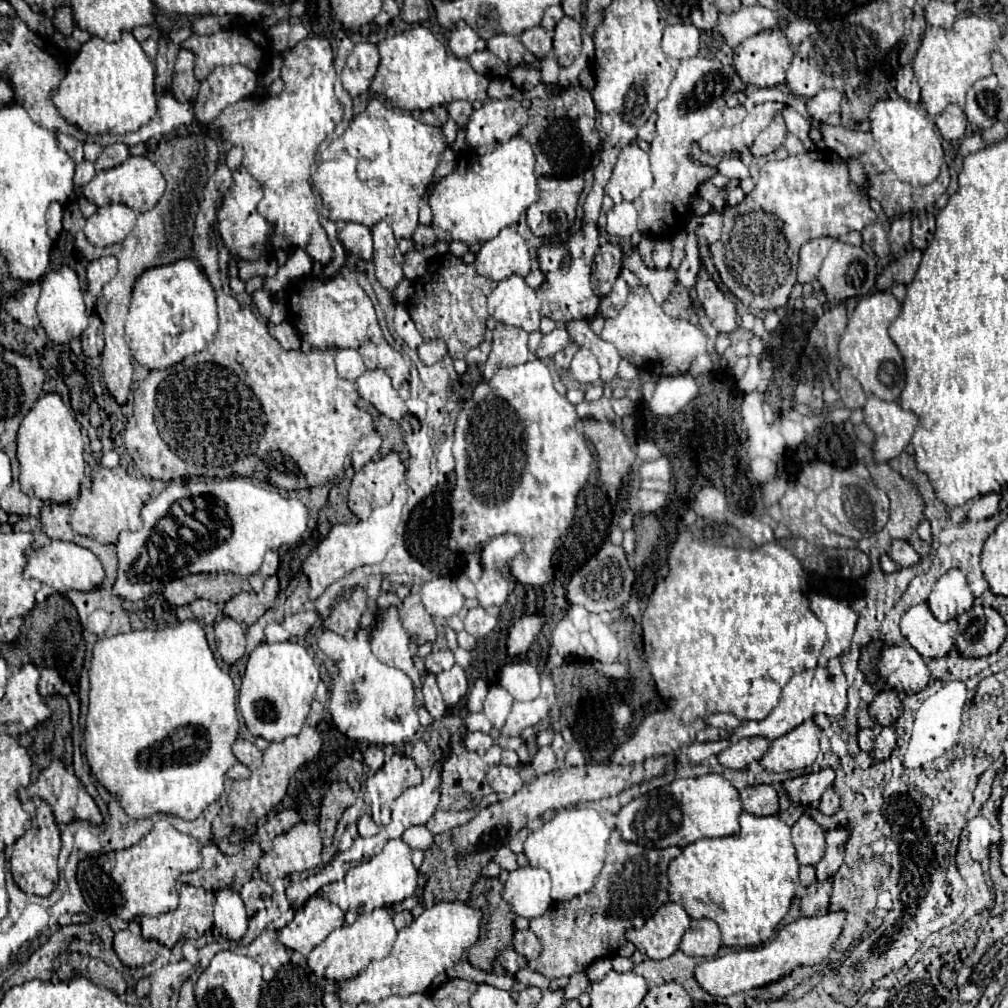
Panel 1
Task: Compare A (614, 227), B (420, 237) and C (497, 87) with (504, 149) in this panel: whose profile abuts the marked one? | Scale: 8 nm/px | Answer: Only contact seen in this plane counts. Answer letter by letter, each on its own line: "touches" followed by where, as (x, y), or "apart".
A: apart
B: touches (435, 231)
C: apart

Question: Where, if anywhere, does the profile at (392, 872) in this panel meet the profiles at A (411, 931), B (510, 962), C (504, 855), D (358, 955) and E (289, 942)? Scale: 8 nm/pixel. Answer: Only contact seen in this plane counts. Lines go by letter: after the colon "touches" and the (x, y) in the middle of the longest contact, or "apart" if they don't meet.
A: apart
B: apart
C: apart
D: touches (377, 907)
E: touches (331, 902)

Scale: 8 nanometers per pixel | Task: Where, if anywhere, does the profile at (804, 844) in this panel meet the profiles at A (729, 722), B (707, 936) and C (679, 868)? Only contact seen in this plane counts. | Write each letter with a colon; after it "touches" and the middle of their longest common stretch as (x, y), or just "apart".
A: apart
B: apart
C: touches (794, 848)

